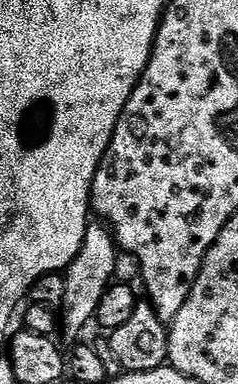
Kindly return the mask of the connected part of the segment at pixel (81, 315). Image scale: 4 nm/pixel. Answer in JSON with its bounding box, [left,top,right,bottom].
[60,224,120,344]

